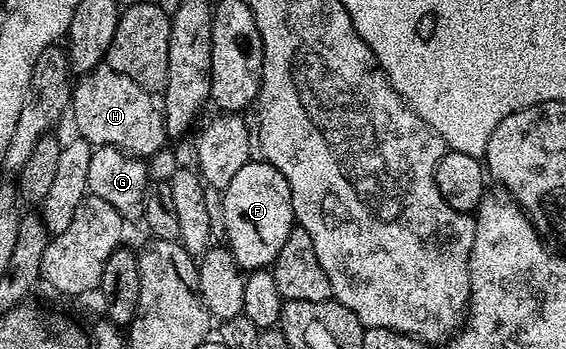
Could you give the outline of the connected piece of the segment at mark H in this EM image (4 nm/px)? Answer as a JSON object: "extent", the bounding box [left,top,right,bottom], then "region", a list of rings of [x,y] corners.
{"extent":[70,64,166,160],"region":[[[107,64],[95,66],[90,73],[79,75],[78,81],[72,86],[72,101],[70,103],[70,118],[76,125],[75,133],[90,143],[97,146],[113,146],[125,150],[133,158],[148,160],[152,154],[166,146],[163,113],[152,103],[153,95],[147,90],[138,88],[130,76],[122,76],[122,72],[114,72]]]}

